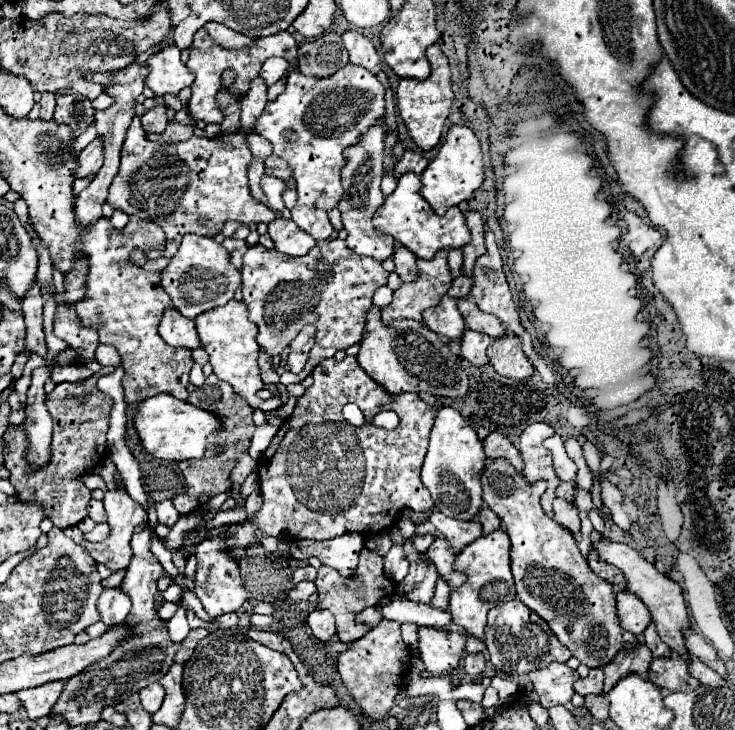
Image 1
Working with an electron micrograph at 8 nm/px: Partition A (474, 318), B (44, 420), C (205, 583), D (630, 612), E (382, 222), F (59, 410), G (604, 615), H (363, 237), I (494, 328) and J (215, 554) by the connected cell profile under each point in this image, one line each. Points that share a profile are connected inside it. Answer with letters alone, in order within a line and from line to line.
A I
B
C J
D
E
F
G
H

